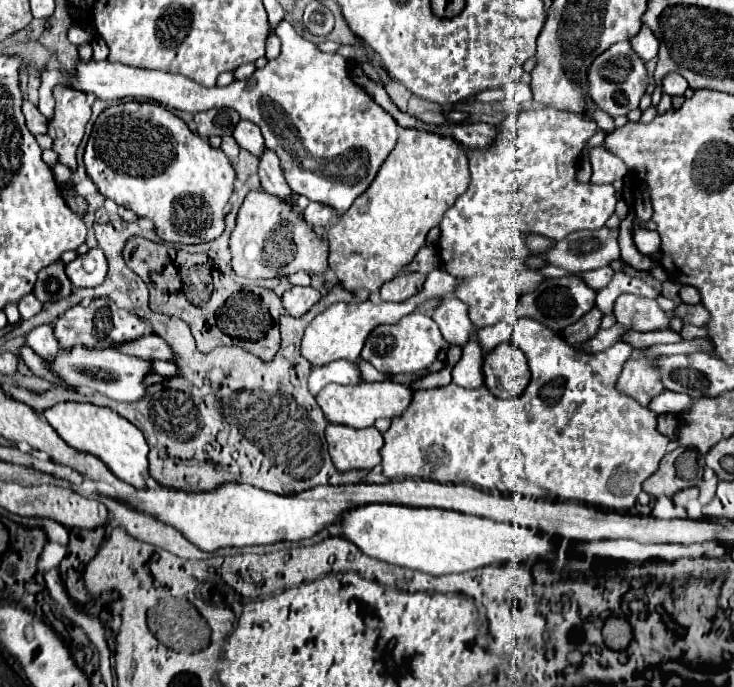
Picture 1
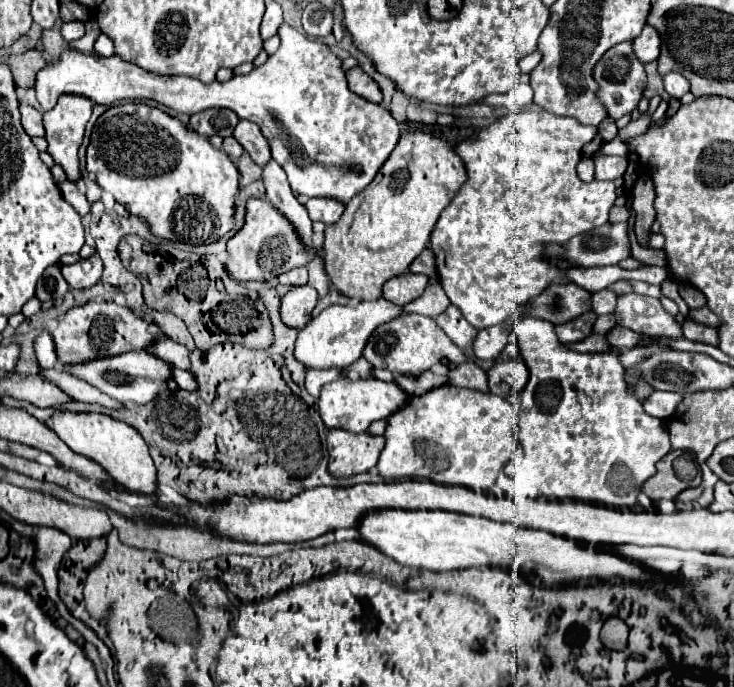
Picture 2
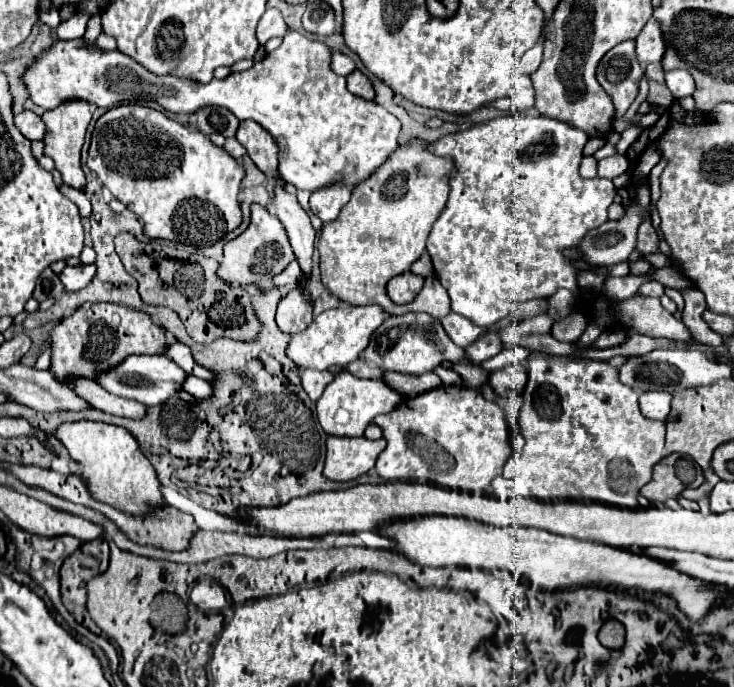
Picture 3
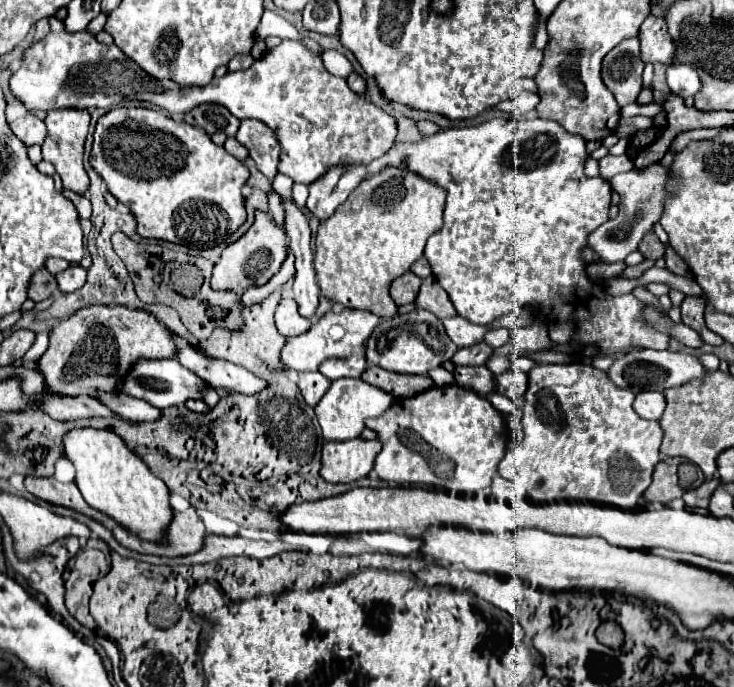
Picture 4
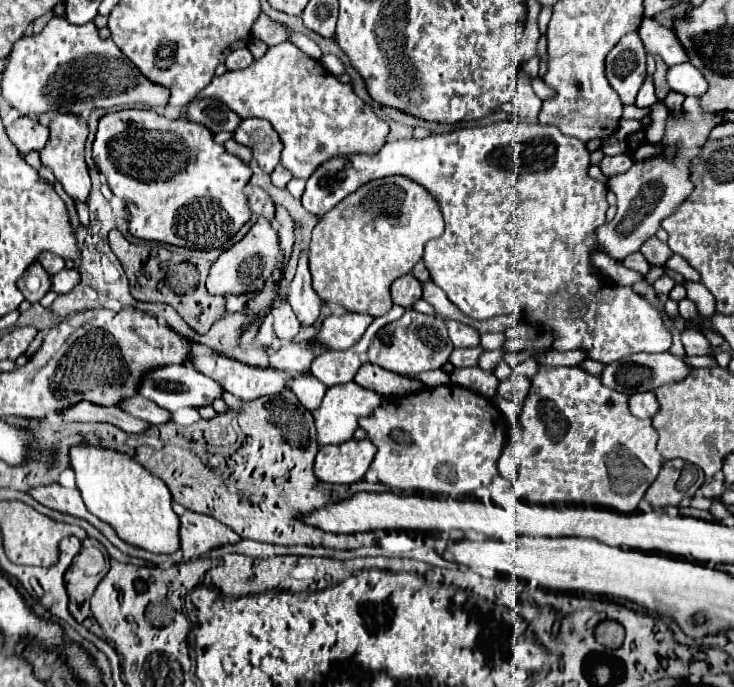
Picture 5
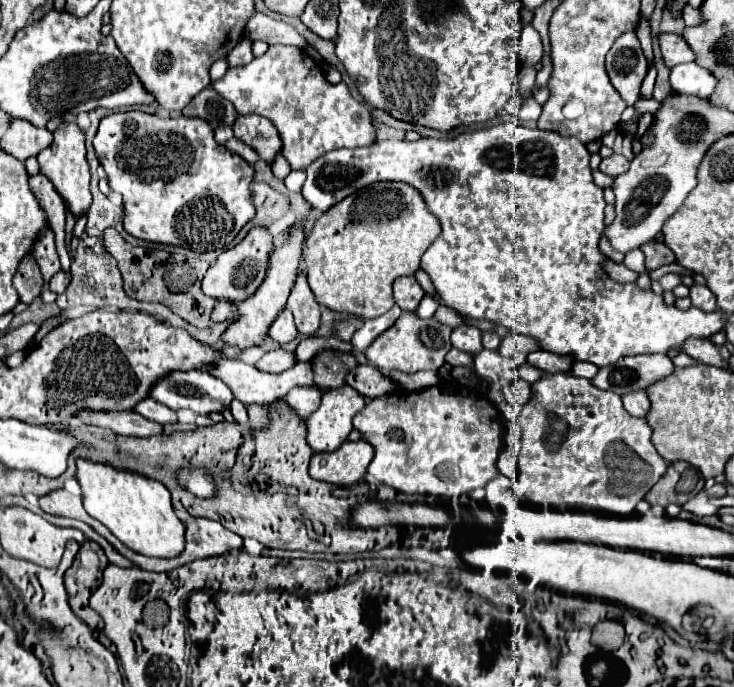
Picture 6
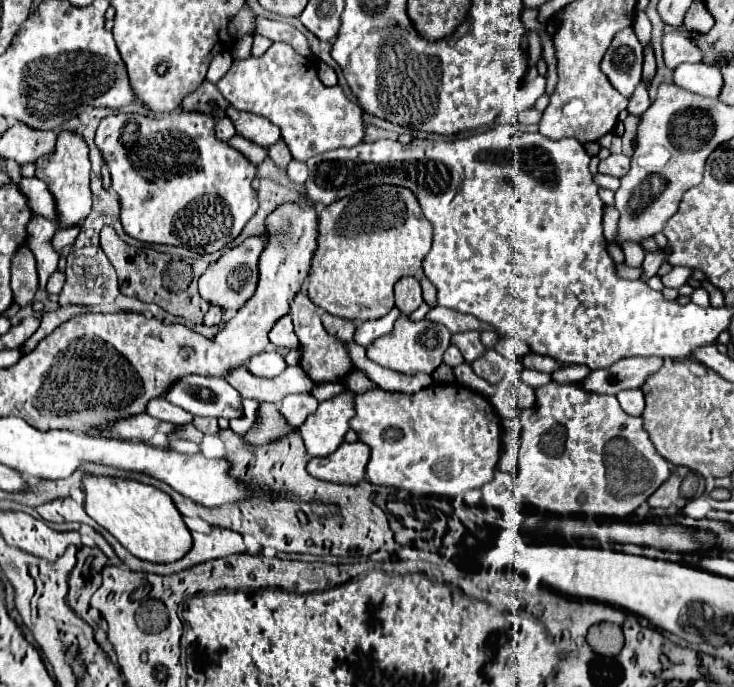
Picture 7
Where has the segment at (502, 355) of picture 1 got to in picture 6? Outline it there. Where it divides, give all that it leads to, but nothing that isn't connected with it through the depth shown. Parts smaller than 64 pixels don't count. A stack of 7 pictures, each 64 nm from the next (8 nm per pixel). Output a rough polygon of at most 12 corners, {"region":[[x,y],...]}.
{"region":[[518,376],[504,388],[504,398],[514,406],[530,400],[530,384]]}

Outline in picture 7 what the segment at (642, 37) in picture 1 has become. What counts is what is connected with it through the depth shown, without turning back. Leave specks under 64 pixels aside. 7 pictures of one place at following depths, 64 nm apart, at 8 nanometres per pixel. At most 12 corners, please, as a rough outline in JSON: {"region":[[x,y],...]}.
{"region":[[680,32],[664,34],[664,62],[700,62],[700,50]]}

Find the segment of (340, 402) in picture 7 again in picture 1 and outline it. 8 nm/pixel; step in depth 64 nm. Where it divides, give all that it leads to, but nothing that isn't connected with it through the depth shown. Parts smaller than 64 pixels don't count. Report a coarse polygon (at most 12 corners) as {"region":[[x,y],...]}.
{"region":[[396,382],[330,384],[316,396],[332,424],[372,426],[412,398]]}

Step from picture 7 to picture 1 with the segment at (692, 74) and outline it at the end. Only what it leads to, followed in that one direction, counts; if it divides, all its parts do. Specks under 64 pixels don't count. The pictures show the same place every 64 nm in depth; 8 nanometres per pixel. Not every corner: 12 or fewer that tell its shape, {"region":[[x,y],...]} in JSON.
{"region":[[678,72],[664,76],[666,94],[678,96],[686,92],[686,82]]}

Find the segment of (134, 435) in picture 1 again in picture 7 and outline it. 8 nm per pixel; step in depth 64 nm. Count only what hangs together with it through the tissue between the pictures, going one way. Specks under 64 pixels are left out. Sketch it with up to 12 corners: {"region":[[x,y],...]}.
{"region":[[82,478],[86,514],[130,554],[174,562],[190,530],[172,498],[128,478]]}

